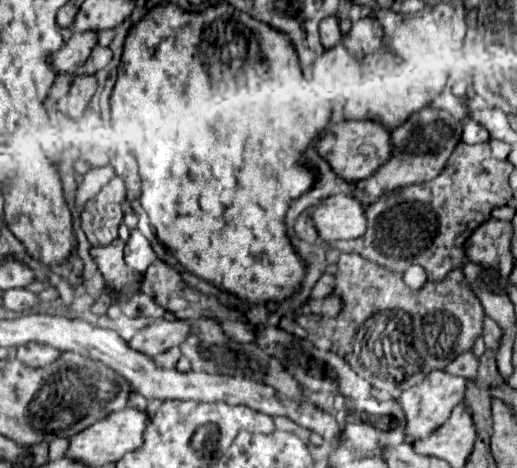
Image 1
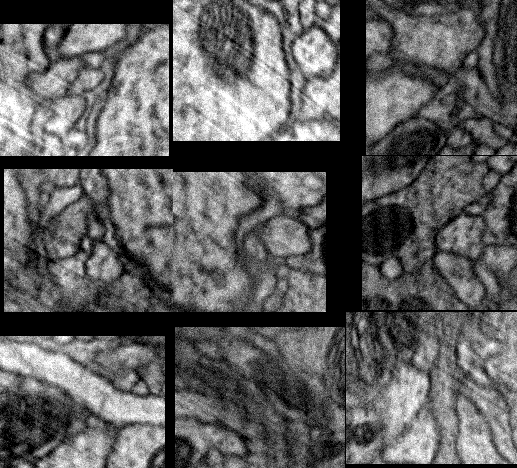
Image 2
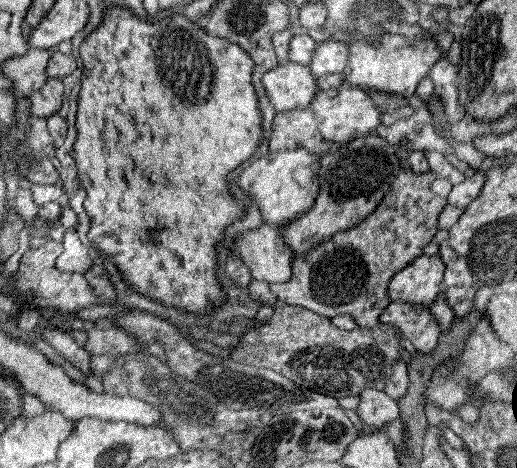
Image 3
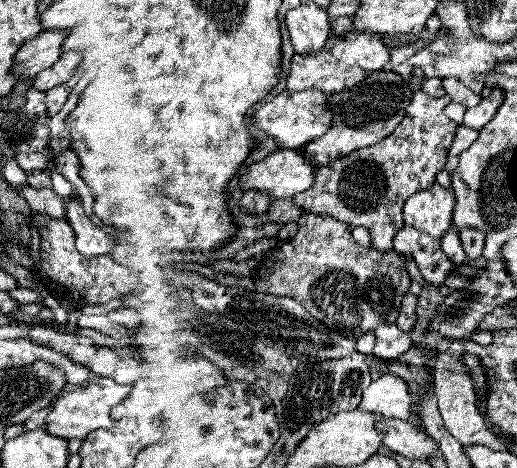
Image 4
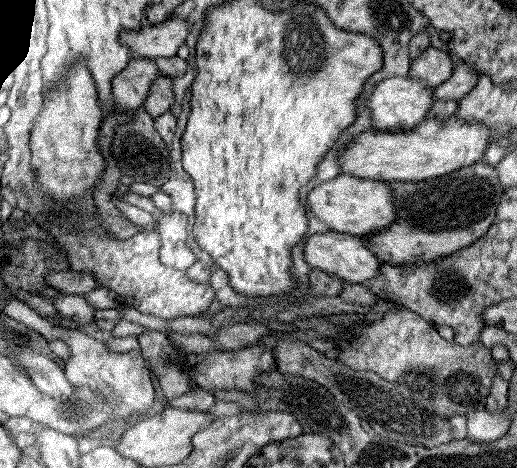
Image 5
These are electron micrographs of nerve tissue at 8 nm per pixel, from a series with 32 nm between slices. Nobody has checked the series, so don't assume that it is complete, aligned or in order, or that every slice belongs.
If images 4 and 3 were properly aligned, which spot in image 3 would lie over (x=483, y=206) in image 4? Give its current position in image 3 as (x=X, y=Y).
(x=473, y=266)

